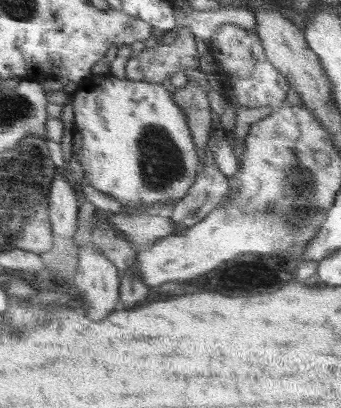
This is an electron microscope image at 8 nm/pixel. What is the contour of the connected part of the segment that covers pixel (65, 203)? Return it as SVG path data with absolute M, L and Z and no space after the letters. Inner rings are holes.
M56 167L48 194L48 215L52 231L59 238L73 240L78 227L78 209L74 187L65 179L63 170Z

